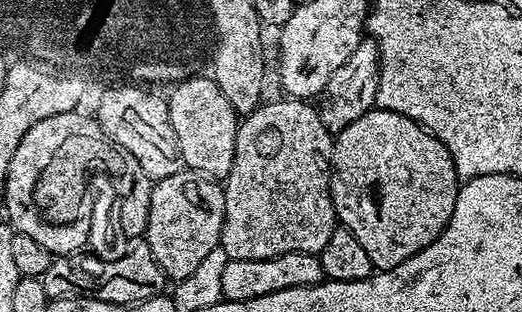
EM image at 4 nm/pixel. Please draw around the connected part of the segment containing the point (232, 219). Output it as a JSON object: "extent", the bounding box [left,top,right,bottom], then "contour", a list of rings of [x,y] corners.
{"extent":[220,97,338,259],"contour":[[[291,97],[281,100],[281,103],[265,102],[238,123],[234,165],[222,183],[224,224],[220,246],[229,259],[269,259],[295,251],[319,253],[338,226],[330,178],[333,132],[326,129],[324,118],[311,102]]]}

